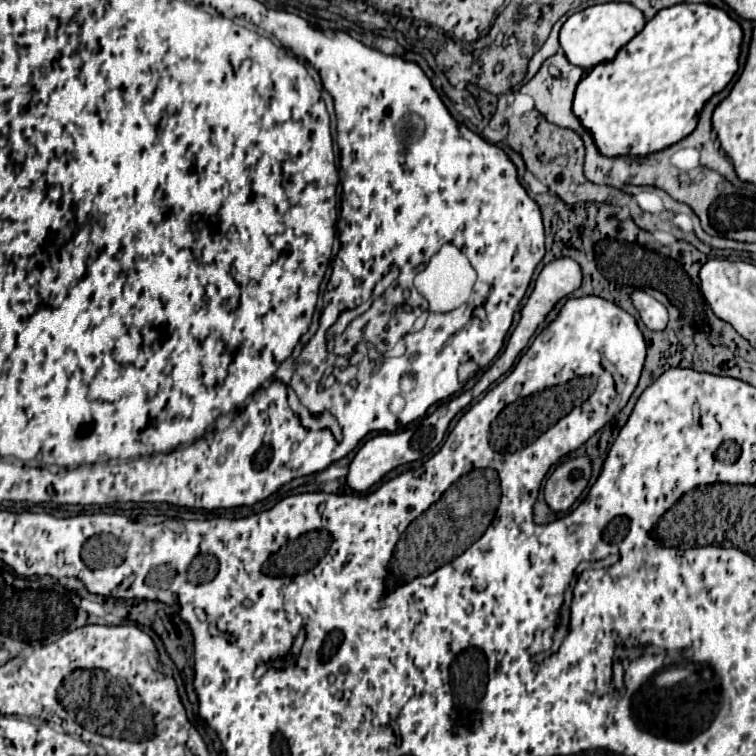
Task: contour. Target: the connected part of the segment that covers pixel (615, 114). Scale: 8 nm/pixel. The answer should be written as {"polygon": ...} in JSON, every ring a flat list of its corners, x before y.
{"polygon":[[676,4,660,10,642,32,618,50,614,60,596,64,576,86,572,110,590,132,600,154,616,156,646,156,660,152,686,138,698,122,704,102,724,90,738,72,738,54,742,28,724,10,710,4]]}

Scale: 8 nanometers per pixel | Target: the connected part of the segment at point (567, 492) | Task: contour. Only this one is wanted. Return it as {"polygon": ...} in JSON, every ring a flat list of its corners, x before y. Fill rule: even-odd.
{"polygon":[[586,456,572,458,560,464,544,486,544,496,548,506,556,512,568,510,588,486,590,474,592,474,592,466]]}

